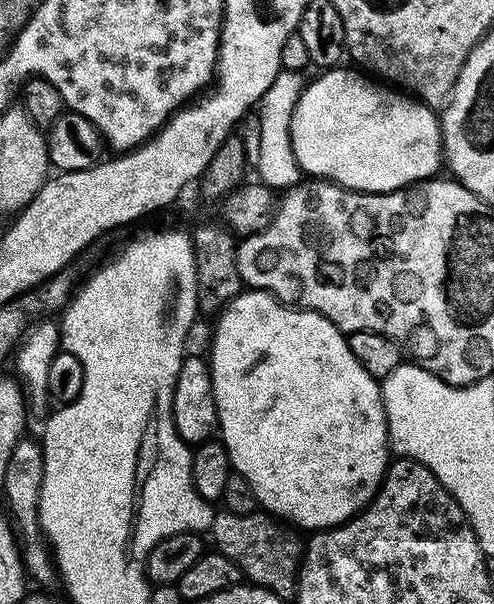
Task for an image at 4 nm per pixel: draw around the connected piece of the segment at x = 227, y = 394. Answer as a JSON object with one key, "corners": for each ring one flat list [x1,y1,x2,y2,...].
{"corners":[[261,289,242,291,232,302,216,314,217,330,213,333,213,354,208,354,209,370,213,373,213,394,217,404,217,428,219,441,229,457,230,466,251,483,257,504,266,514,272,515,298,530,320,531,332,529,356,517,377,495,381,480,391,460,389,428,385,418,385,408,381,402,381,387,378,378,370,375,351,355,346,334,336,329,323,315,312,313,310,309,298,309,281,304,277,298]]}

